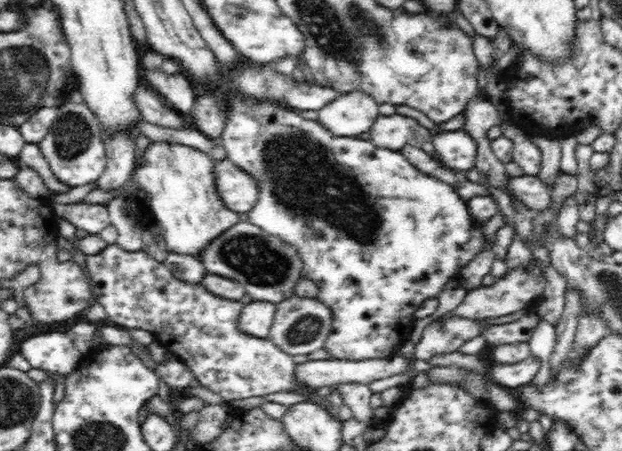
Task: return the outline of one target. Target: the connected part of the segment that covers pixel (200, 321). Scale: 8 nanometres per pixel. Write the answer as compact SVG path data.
M117 243L107 244L104 247L102 252L98 252L98 254L88 254L86 255L86 260L84 264L84 269L87 274L87 277L90 281L90 286L92 289L93 298L100 302L102 306L104 306L104 310L106 311L106 316L109 320L112 320L116 326L121 328L140 328L140 330L148 330L154 334L155 339L161 344L169 353L172 353L172 357L180 356L179 360L186 363L186 366L192 371L194 378L198 380L201 386L206 387L208 390L215 392L216 394L220 394L222 398L227 402L227 404L231 400L242 400L243 398L250 398L250 396L261 396L264 397L266 394L274 394L274 392L296 392L298 394L303 394L311 398L312 402L318 403L320 406L323 406L326 410L331 412L332 416L335 416L337 420L340 420L338 409L330 406L326 402L326 397L320 397L319 395L314 395L315 390L311 390L311 388L306 388L305 386L301 386L296 378L296 366L294 366L294 362L292 362L292 355L288 352L278 347L276 343L273 342L273 339L270 338L256 338L255 336L248 336L241 332L238 328L237 320L239 319L240 313L244 305L240 300L237 299L228 299L228 298L220 298L216 294L212 294L204 285L202 284L188 284L187 282L182 282L177 278L172 276L172 273L164 263L159 263L155 259L152 259L148 253L144 251L136 251L136 252L126 252L126 250L122 250Z

